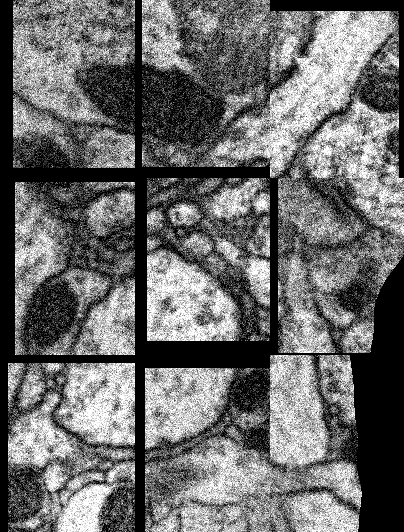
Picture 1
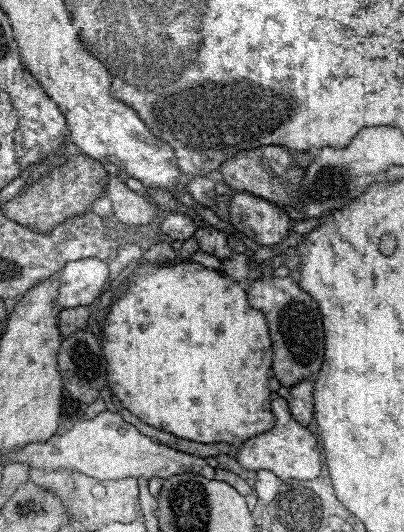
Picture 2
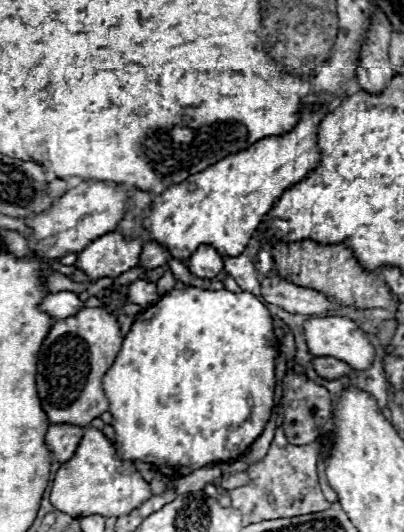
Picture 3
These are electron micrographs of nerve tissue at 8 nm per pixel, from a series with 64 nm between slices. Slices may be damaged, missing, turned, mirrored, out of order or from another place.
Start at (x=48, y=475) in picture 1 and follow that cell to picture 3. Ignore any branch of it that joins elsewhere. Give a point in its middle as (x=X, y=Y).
(x=92, y=527)

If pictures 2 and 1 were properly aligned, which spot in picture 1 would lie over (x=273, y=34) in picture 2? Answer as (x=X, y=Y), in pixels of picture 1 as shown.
(x=121, y=15)

